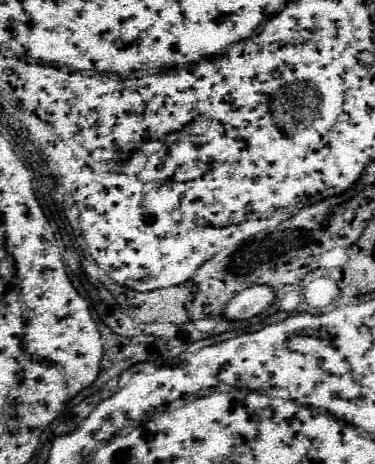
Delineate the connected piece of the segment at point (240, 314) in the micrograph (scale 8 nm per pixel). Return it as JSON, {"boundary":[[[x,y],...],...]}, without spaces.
{"boundary":[[[250,286],[248,290],[242,290],[228,302],[224,308],[224,318],[226,320],[250,320],[256,314],[260,314],[274,298],[274,290],[268,286]]]}

